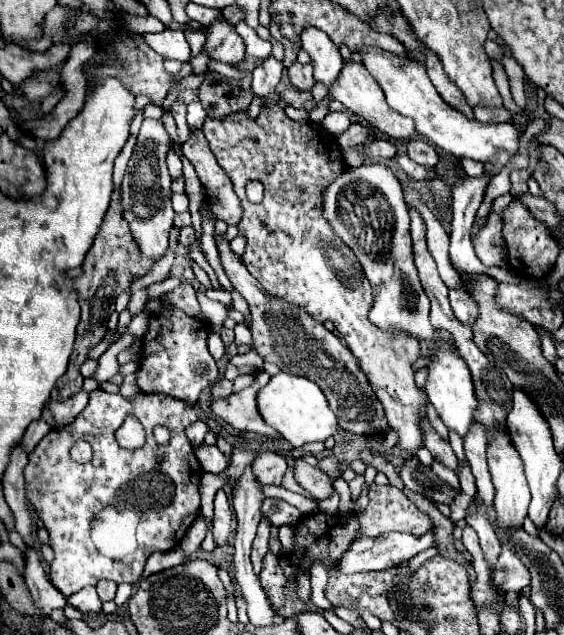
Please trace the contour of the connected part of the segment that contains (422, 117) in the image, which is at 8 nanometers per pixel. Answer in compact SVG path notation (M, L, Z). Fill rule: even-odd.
M356 50L362 56L362 64L370 74L376 78L380 88L384 90L386 102L390 108L398 110L400 114L414 120L416 132L426 136L430 142L440 146L442 150L454 154L456 158L472 158L472 160L488 160L496 148L504 148L510 152L510 156L518 154L518 142L520 134L514 124L482 124L478 120L468 120L464 114L456 112L452 106L448 106L436 88L430 84L430 78L426 76L426 68L410 58L396 58L394 54L388 54L386 50Z

